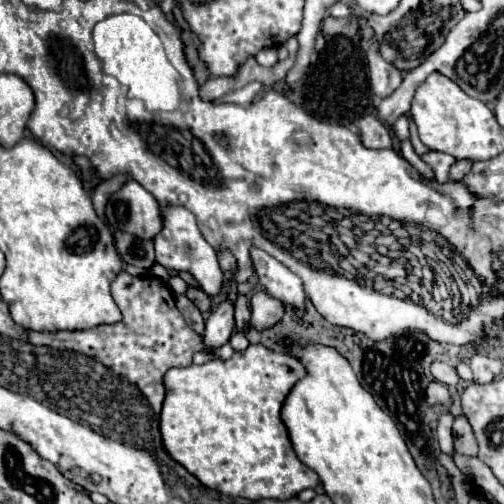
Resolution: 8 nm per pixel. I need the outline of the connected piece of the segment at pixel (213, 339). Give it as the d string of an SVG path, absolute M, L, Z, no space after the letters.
M226 300L206 320L206 328L204 328L204 334L202 334L202 344L208 350L224 346L230 338L232 328L234 328L234 308L232 308L232 302Z

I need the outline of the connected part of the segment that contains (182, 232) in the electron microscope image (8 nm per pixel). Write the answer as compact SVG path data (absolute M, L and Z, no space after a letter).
M182 206L162 208L162 214L164 214L164 230L154 238L156 262L162 264L168 270L178 270L178 272L186 270L186 272L190 272L208 296L218 296L224 288L224 272L218 264L218 256L216 256L214 248L202 236L194 214L186 208L182 208Z

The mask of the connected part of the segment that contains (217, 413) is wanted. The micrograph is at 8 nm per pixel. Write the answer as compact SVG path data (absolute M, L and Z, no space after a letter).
M262 344L248 346L244 352L234 352L228 360L210 360L200 366L192 364L186 368L170 368L164 376L166 398L160 414L164 448L206 488L214 488L226 496L240 496L248 500L290 500L306 488L316 488L318 474L298 460L288 430L280 418L286 396L304 376L306 368L298 358L274 352Z

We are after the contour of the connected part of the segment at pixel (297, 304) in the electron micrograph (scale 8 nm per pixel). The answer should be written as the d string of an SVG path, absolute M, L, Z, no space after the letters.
M252 248L250 254L264 290L272 298L280 300L284 306L290 306L296 316L304 316L306 294L302 290L302 280L296 274L292 274L282 262L272 258L268 252L260 248Z

